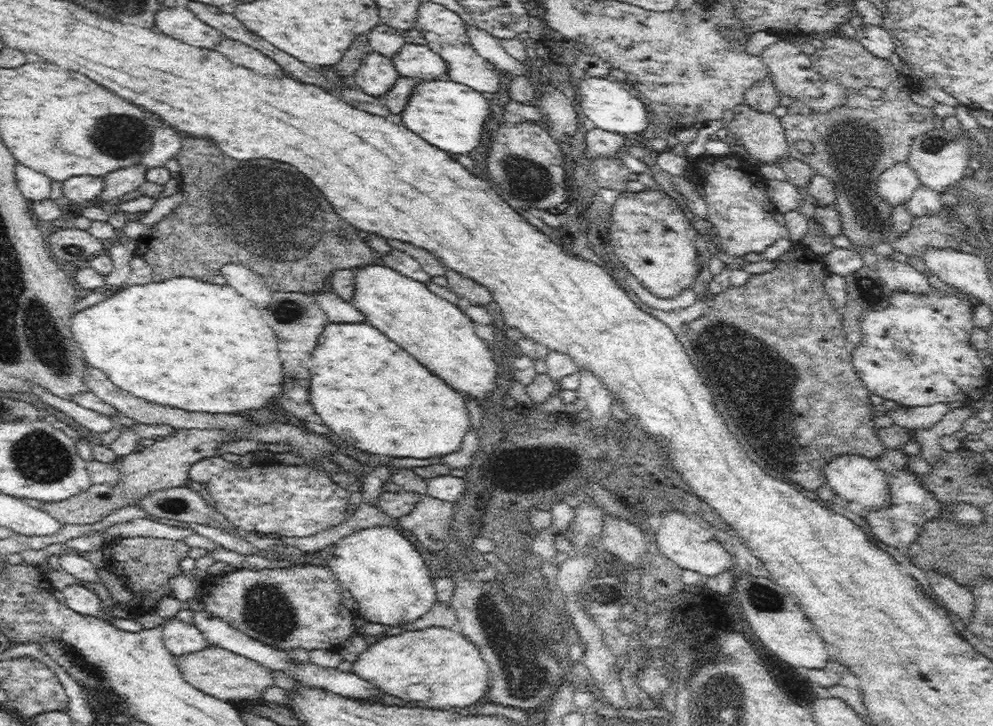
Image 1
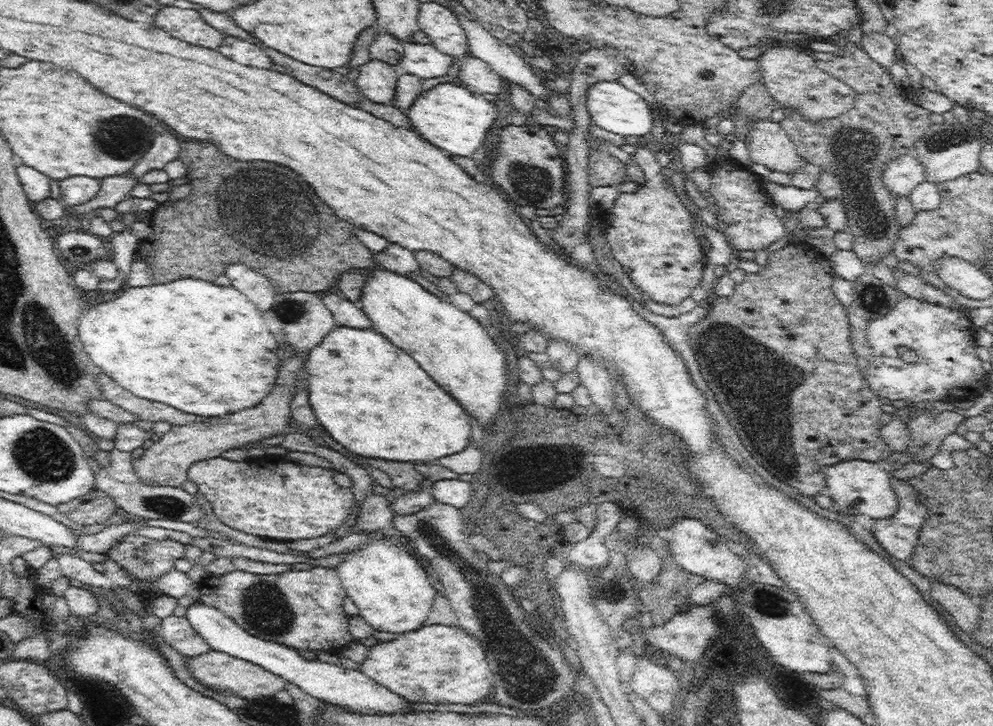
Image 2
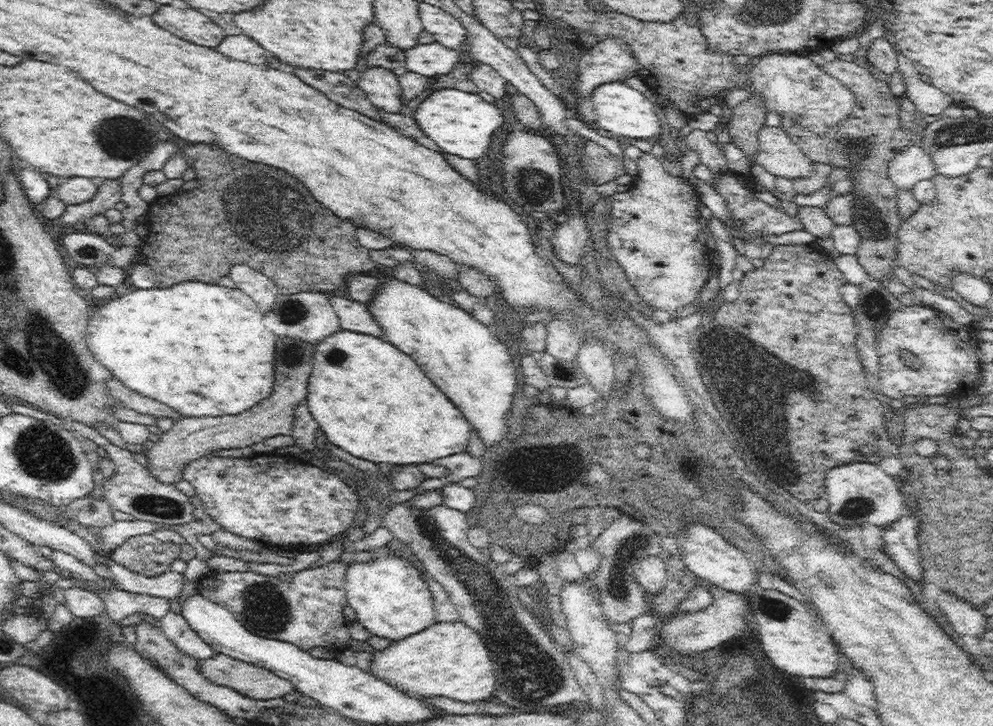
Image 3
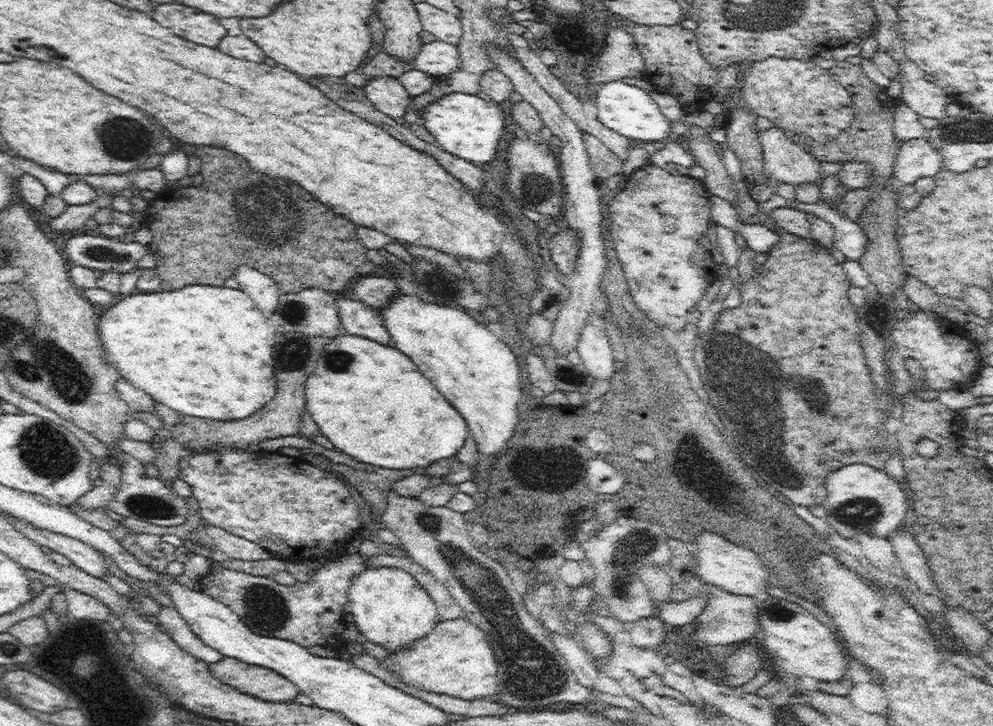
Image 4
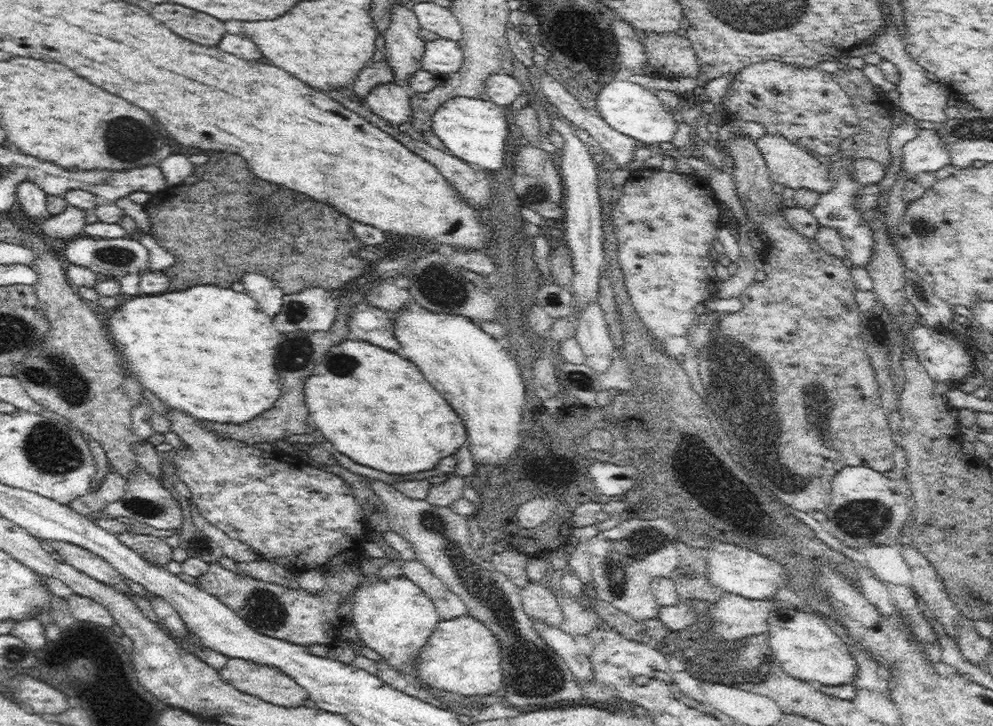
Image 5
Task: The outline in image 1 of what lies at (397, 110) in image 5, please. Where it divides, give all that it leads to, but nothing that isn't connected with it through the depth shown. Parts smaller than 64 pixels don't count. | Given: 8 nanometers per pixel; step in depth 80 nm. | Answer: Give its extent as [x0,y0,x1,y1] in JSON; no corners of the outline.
[352,51,399,99]

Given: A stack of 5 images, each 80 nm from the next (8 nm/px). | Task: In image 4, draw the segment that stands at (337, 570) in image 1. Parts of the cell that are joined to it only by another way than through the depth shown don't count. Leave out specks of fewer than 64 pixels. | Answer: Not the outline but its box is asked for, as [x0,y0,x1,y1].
[347,567,440,653]

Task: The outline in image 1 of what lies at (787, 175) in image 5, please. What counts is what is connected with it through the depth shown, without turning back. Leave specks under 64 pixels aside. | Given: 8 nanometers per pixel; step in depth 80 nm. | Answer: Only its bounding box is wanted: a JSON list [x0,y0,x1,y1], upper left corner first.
[728,104,790,165]

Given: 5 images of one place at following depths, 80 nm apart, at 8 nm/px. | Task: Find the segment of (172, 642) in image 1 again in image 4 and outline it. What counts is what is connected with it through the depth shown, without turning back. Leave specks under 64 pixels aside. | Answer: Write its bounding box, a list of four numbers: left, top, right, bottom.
[154,606,224,665]

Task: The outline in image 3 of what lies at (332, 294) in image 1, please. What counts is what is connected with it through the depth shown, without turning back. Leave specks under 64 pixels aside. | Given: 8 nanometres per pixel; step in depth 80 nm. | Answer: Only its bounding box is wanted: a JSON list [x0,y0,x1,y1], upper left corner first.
[332,293,384,338]

